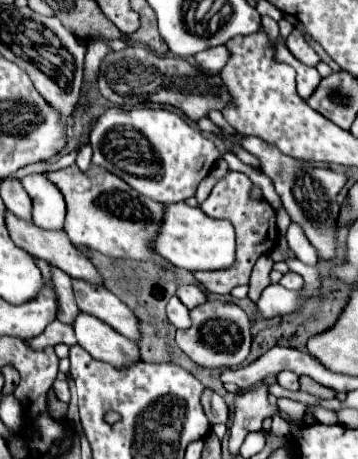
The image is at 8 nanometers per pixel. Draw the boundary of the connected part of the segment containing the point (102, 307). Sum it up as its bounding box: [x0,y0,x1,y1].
[73,279,139,341]

